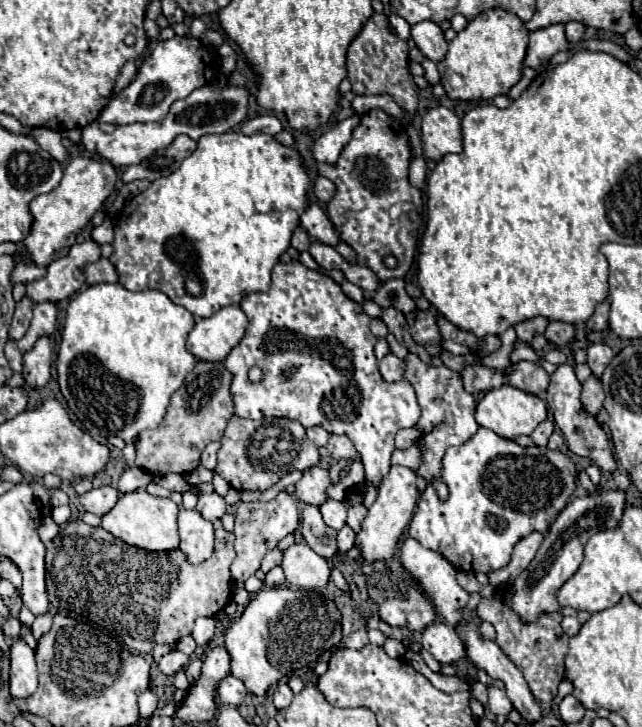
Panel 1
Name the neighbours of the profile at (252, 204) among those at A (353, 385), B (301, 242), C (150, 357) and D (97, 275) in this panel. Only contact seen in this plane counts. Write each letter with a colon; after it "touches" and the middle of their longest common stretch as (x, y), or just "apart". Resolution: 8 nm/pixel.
A: touches (261, 291)
B: touches (292, 234)
C: touches (163, 294)
D: touches (114, 268)

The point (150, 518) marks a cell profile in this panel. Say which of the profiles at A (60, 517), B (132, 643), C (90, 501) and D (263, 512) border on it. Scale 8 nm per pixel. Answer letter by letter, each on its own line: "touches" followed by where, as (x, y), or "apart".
A: apart
B: touches (133, 545)
C: touches (111, 507)
D: apart

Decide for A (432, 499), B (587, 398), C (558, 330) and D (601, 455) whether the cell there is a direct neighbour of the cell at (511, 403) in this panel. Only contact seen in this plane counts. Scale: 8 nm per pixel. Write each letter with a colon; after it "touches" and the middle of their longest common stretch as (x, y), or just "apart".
A: touches (495, 433)
B: apart
C: apart
D: touches (546, 406)

